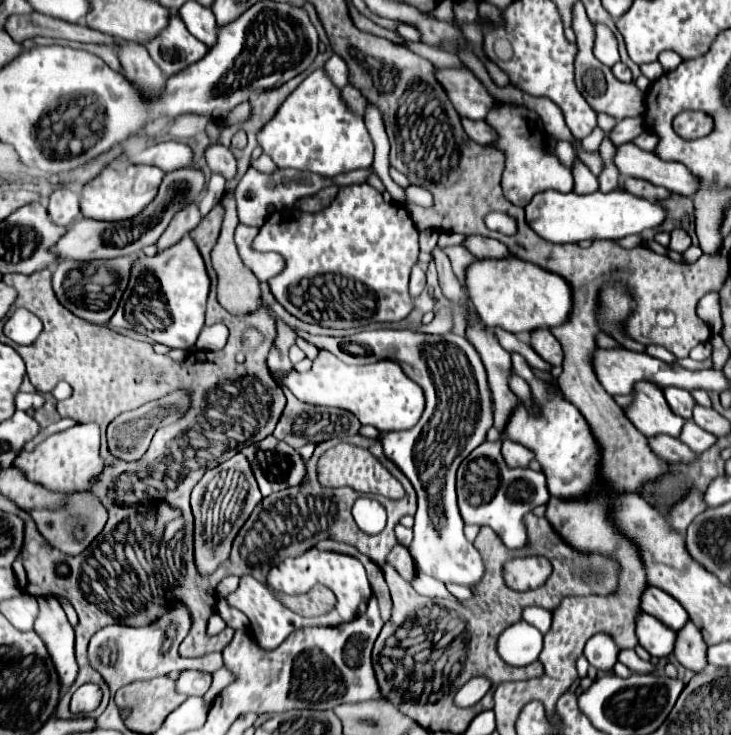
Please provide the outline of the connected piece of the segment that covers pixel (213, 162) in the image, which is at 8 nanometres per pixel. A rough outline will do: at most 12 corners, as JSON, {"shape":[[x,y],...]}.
{"shape":[[218,144],[204,152],[208,168],[226,182],[238,174],[230,148]]}

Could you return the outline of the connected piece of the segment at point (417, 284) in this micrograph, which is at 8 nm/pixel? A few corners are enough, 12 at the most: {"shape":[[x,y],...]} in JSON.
{"shape":[[420,266],[410,274],[410,296],[416,298],[426,286],[426,276]]}

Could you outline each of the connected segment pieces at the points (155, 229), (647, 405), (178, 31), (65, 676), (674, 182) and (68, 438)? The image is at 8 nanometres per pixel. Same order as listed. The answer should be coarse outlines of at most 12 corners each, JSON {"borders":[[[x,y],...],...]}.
{"borders":[[[194,166],[166,174],[154,202],[120,222],[80,218],[54,252],[72,260],[132,256],[200,200]],[[636,382],[626,418],[644,434],[678,436],[662,388]],[[174,12],[146,44],[164,76],[198,62],[208,46]],[[38,596],[42,638],[62,694],[76,682],[74,628],[54,596]],[[636,144],[616,146],[614,166],[674,194],[692,196],[696,178]],[[100,428],[48,436],[12,466],[50,492],[90,492]]]}

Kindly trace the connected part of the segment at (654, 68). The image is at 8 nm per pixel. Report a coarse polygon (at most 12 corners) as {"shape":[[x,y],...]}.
{"shape":[[658,62],[642,64],[640,70],[648,80],[654,82],[662,76]]}

